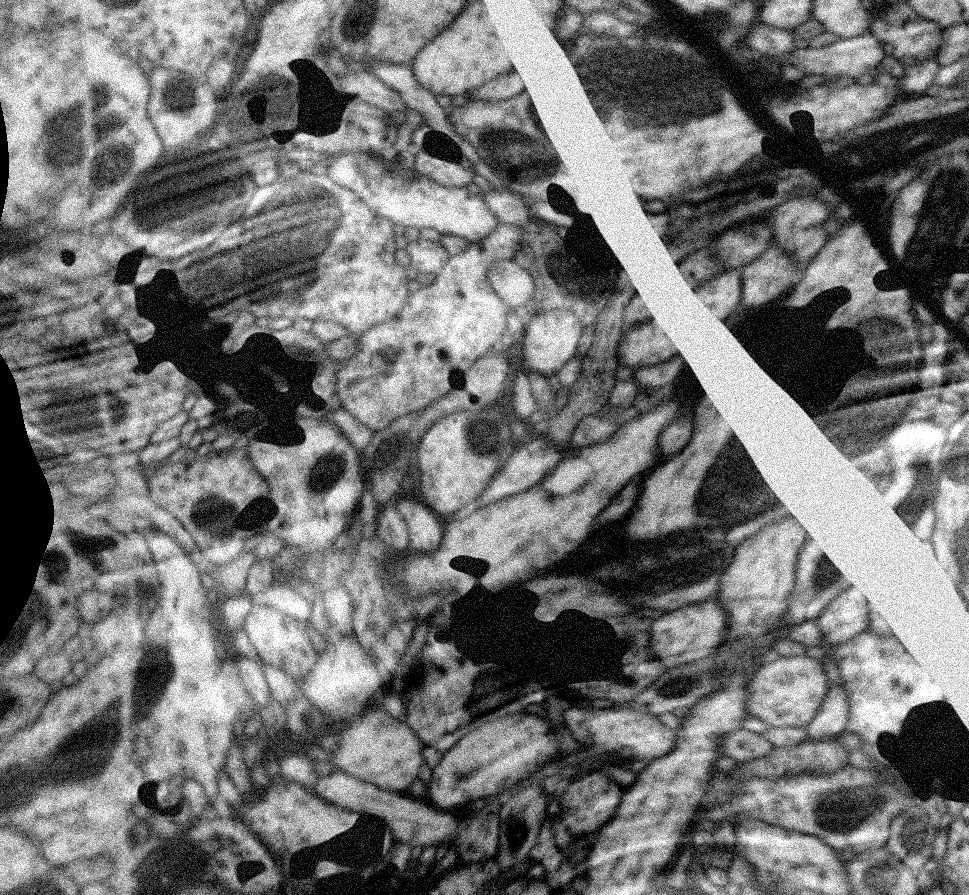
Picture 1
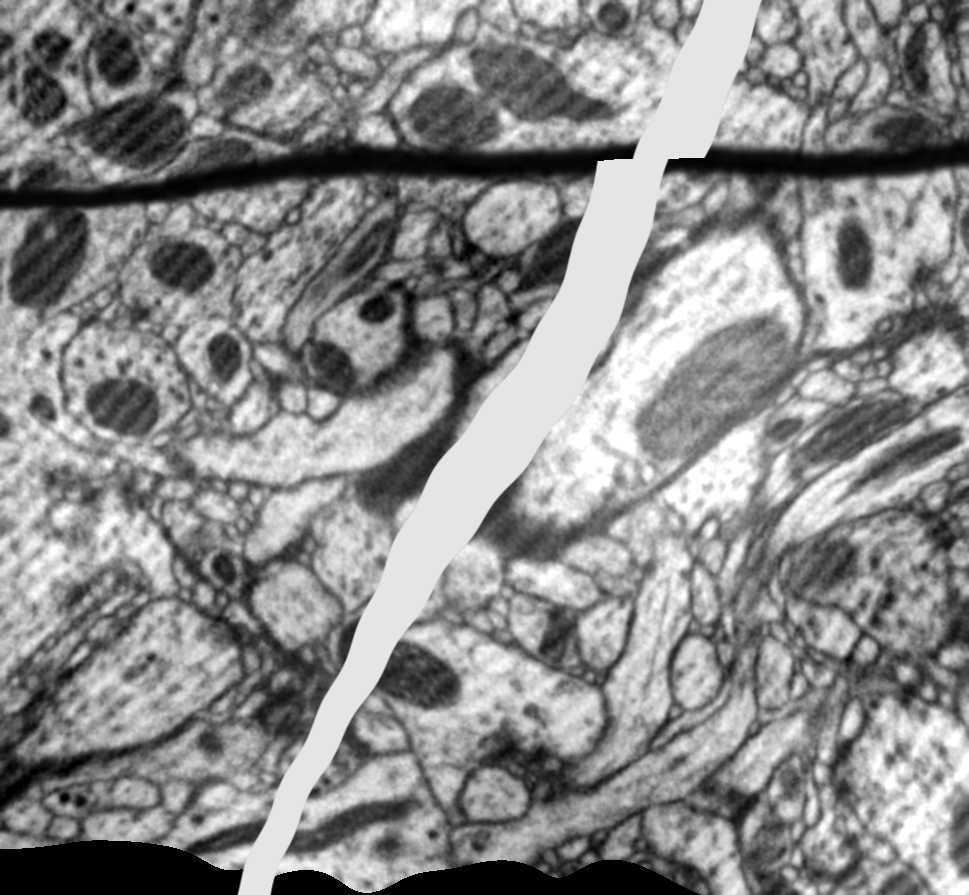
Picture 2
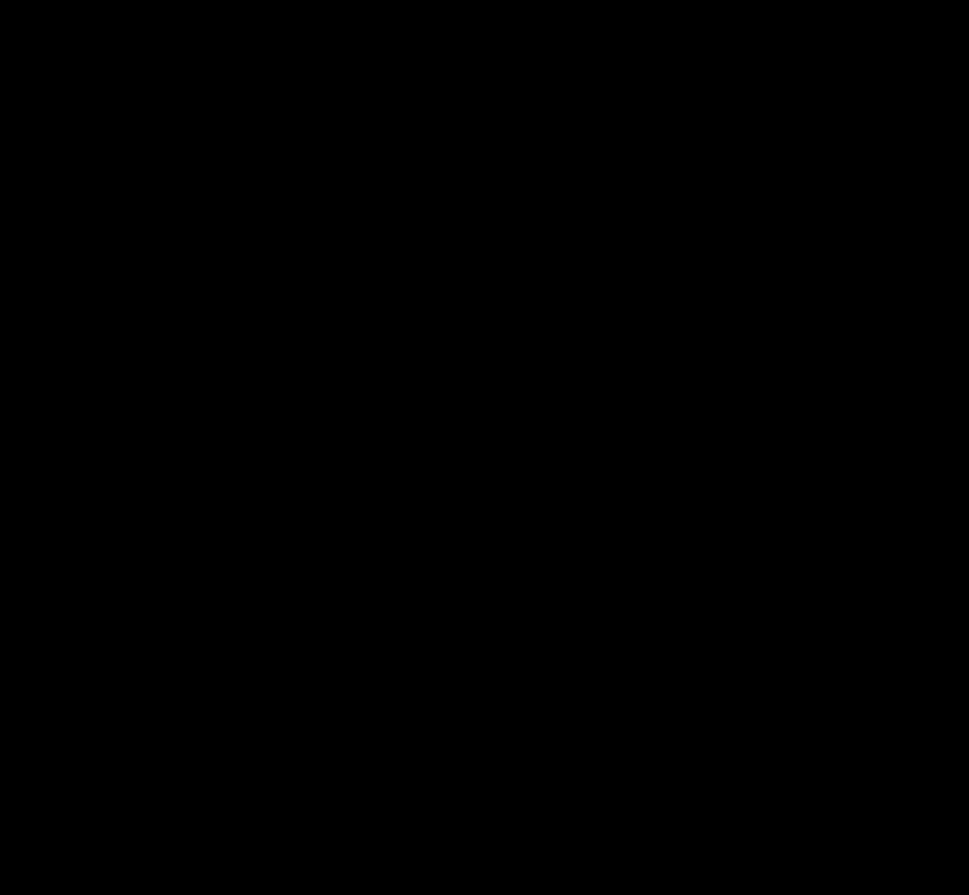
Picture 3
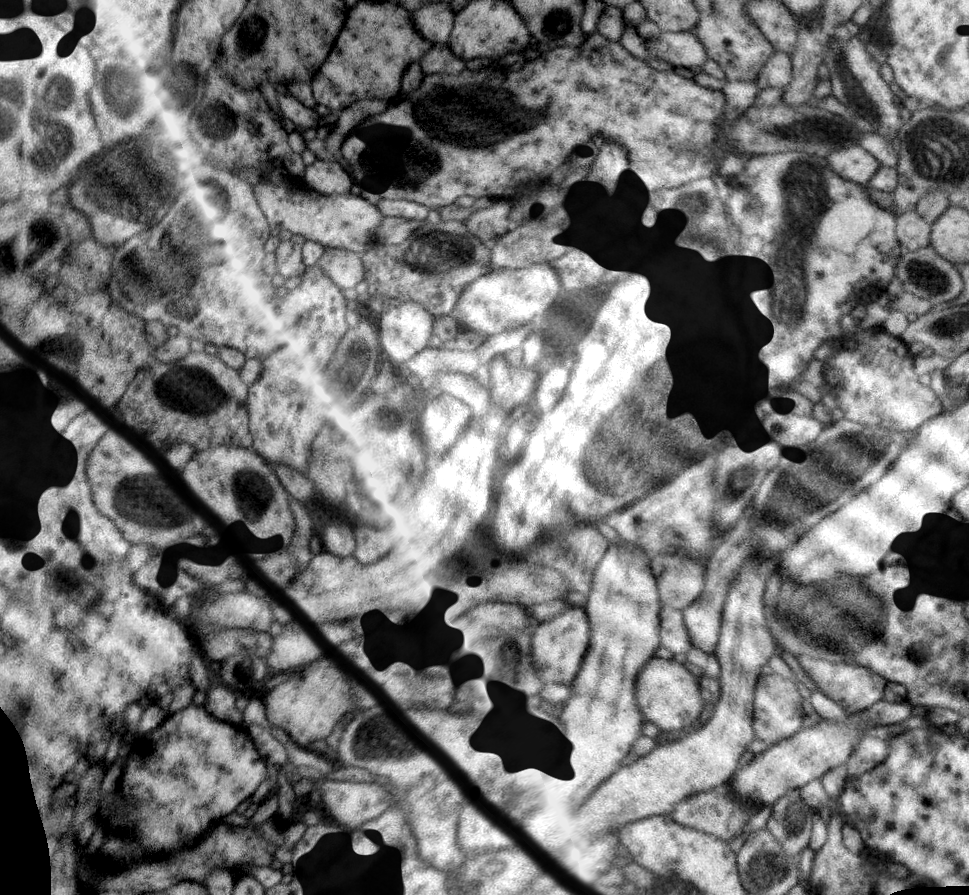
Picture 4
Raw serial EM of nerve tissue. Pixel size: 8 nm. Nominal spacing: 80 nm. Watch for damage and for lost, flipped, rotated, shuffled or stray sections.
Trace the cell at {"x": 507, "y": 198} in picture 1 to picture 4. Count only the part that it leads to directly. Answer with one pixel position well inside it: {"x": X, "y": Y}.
{"x": 391, "y": 209}

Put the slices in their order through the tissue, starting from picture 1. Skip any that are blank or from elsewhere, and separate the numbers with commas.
1, 4, 2

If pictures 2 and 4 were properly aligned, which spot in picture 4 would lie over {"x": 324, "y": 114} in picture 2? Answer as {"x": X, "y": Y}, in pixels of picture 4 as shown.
{"x": 285, "y": 161}

